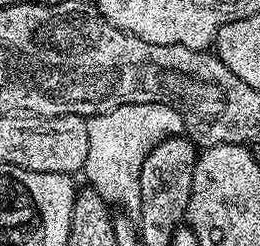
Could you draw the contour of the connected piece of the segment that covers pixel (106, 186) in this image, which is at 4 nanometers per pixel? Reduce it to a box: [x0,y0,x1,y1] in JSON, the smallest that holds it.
[83,103,183,215]

